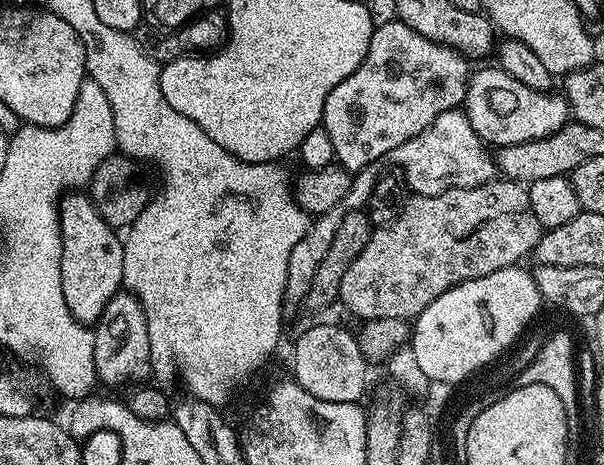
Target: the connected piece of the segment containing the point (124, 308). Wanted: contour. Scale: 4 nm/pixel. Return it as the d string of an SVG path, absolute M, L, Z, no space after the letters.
M122 290L116 292L115 295L107 302L107 306L103 310L103 314L98 318L95 327L93 328L93 341L95 342L95 370L97 371L97 379L102 385L104 384L129 384L132 380L135 382L145 382L153 376L153 363L151 362L151 342L149 341L149 335L147 334L147 318L143 314L143 308L140 302L137 301L137 297L128 290Z

